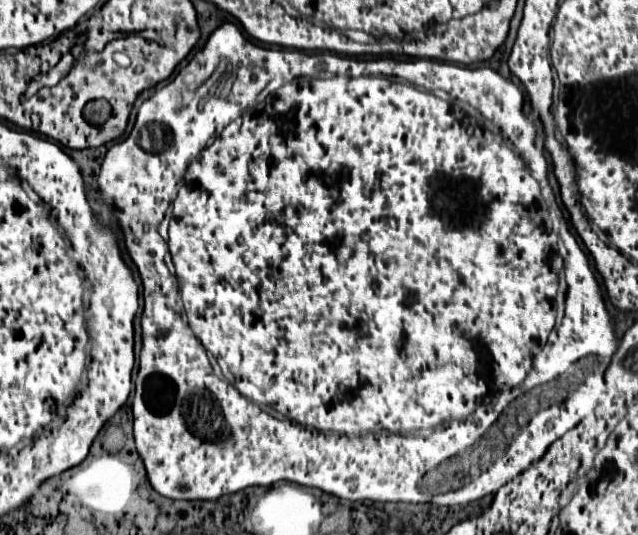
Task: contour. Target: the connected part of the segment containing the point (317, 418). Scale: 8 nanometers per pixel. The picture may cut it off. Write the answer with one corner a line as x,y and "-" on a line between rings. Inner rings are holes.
223,23
219,28
215,29
207,43
203,45
203,49
199,49
193,59
179,71
179,75
171,81
161,87
159,91
155,91
141,107
139,107
139,113
137,113
137,121
135,121
135,127
131,131
131,135
113,145
101,165
101,173
97,177
97,187
99,187
99,197
103,199
105,205
113,207
117,211
117,221
119,221
119,227
123,231
123,239
125,239
125,245
127,245
127,253
129,257
133,259
133,263
137,265
139,269
139,275
141,275
141,283
143,283
143,315
141,315
141,329
143,329
143,347
141,347
141,353
139,353
139,373
137,373
137,379
135,379
135,399
133,399
133,411
135,411
135,443
137,443
137,451
141,455
141,459
145,461
145,469
147,469
147,477
153,485
153,489
157,493
161,493
163,497
169,497
169,499
217,499
221,495
227,495
227,493
237,493
245,487
253,487
253,485
263,485
263,487
269,487
277,481
293,481
293,483
301,483
305,487
317,487
325,493
331,493
335,497
341,497
341,499
349,499
349,501
361,501
361,499
371,499
371,501
403,501
403,503
435,503
435,505
465,505
465,503
471,503
471,501
479,501
481,497
489,495
489,493
497,493
499,487
503,487
507,481
511,481
513,477
517,477
521,473
521,469
525,471
527,465
535,463
537,459
541,459
547,451
547,447
557,441
559,437
563,437
569,429
573,429
583,417
587,417
595,405
599,403
603,391
605,391
605,383
603,383
603,373
613,357
613,353
617,351
617,337
613,333
613,325
611,325
611,317
605,309
605,303
603,303
603,297
601,297
601,289
597,285
597,279
589,267
589,261
585,257
585,253
579,249
575,237
567,231
567,223
561,215
561,209
557,207
555,203
555,197
553,197
553,191
547,183
547,163
545,165
529,165
531,159
545,159
543,157
543,151
537,147
537,131
535,131
535,125
531,123
531,119
523,113
523,93
521,89
511,83
509,79
503,79
497,71
489,69
489,67
479,67
479,69
467,69
467,67
459,67
459,65
453,65
453,63
441,63
441,61
429,61
429,59
417,59
417,61
404,61
394,57
380,57
374,58
368,61
357,61
355,57
339,56
335,53
322,51
319,53
305,53
299,50
289,49
265,49
265,47
257,47
255,43
251,43
249,39
245,39
245,35
242,30
233,23
-
221,61
229,61
231,65
231,75
229,79
231,81
213,81
213,73
221,73
219,63
-
239,85
247,85
249,87
249,93
245,95
245,89
243,89
243,105
247,105
247,109
243,109
239,113
239,117
233,119
233,99
241,99
239,97
-
197,91
199,95
203,95
207,101
219,101
219,103
199,103
197,99
-
227,113
227,119
225,123
221,125
221,119
225,117
-
175,199
175,206
173,206
173,212
175,217
181,219
180,224
177,223
176,218
173,217
170,221
169,226
169,239
164,241
158,232
159,223
165,217
166,211
171,204
171,201
-
445,201
457,201
453,203
453,207
449,207
447,211
449,213
457,213
457,217
461,215
463,221
457,223
453,221
449,215
447,219
443,219
443,213
445,209
439,209
435,211
435,205
445,205
-
170,252
175,265
175,275
171,279
171,273
163,261
163,255
-
207,351
211,351
211,355
215,357
221,373
223,373
223,379
217,377
213,373
213,367
211,367
211,361
207,357
-
517,387
523,387
523,395
515,397
515,399
509,399
509,401
499,401
499,395
501,393
511,393
513,389
-
521,399
521,405
519,405
519,411
533,411
537,409
535,415
531,417
517,417
513,413
517,411
511,411
509,415
509,405
511,401
517,401
-
269,411
275,411
279,413
281,417
277,419
275,415
271,415
-
505,419
511,423
509,427
505,427
503,423
499,425
499,421
-
467,453
467,467
465,469
437,469
441,463
453,459
453,457
461,457

